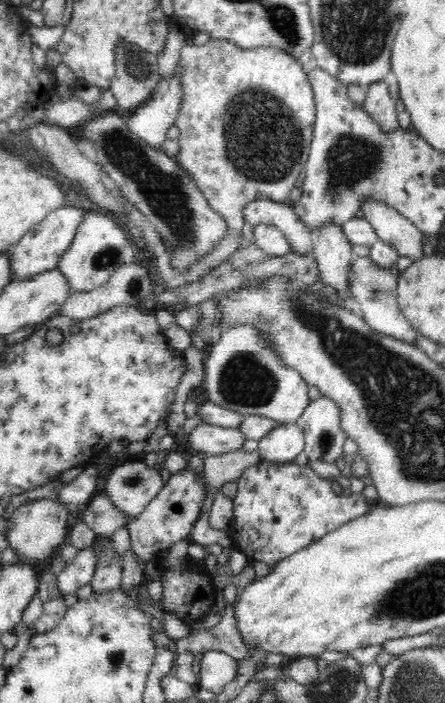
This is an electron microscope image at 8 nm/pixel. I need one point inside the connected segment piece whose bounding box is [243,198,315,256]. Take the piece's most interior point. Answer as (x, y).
(277, 213)

